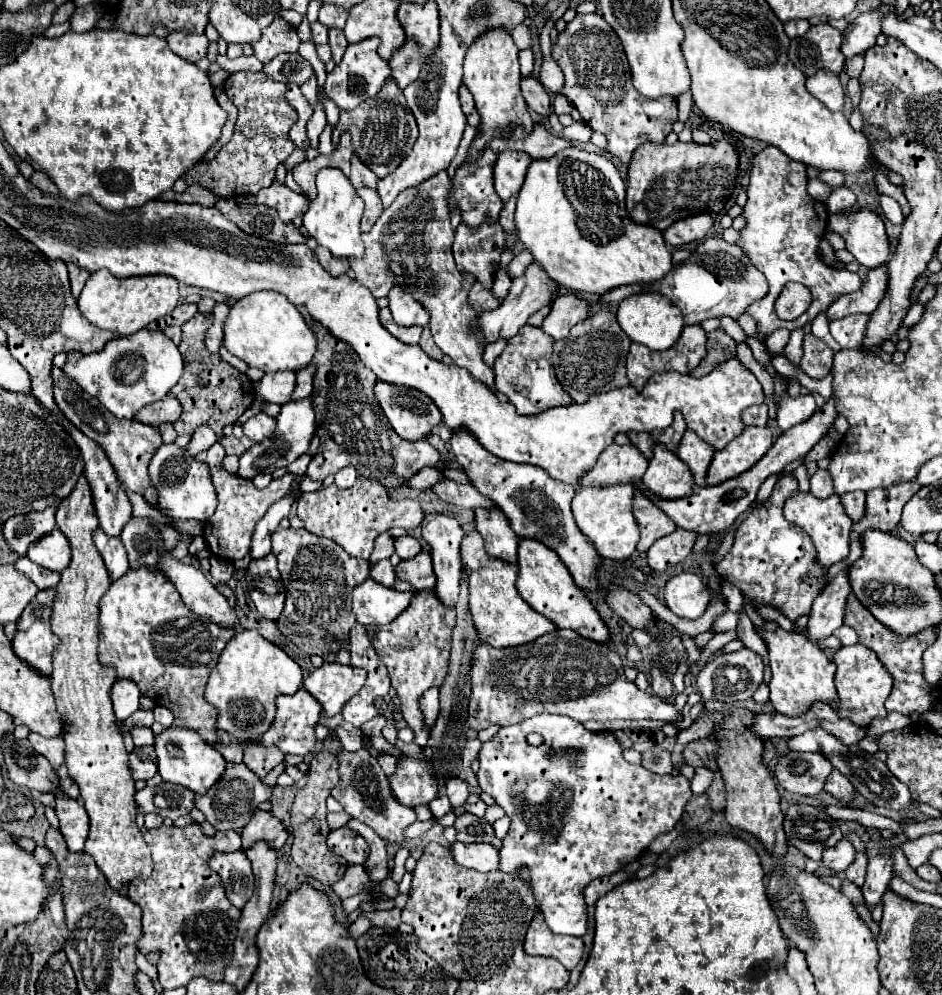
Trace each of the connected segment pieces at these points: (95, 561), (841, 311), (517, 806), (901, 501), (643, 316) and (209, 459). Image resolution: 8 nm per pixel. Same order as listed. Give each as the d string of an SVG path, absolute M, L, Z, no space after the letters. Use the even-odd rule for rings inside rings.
M85 475L79 477L73 493L57 507L57 527L71 543L71 563L63 571L57 585L55 605L51 611L51 629L61 639L53 653L51 689L57 709L63 715L67 729L65 739L65 765L69 775L77 781L81 801L91 819L91 831L85 851L95 859L107 883L119 891L135 879L143 881L153 871L151 851L143 841L143 833L135 823L135 781L127 767L127 751L123 737L115 725L109 691L115 683L115 671L99 661L99 601L107 593L111 579L105 563L93 543L93 533L99 527L95 515L91 487Z
M885 267L871 269L867 273L867 279L863 281L863 287L851 295L841 295L831 303L827 309L827 319L841 319L853 313L871 313L883 299L887 289L887 271Z
M535 715L523 723L501 727L499 733L483 743L479 751L479 787L489 793L505 815L511 817L511 827L503 837L499 849L499 869L503 873L515 873L519 867L529 867L531 887L537 907L545 915L545 923L553 933L583 937L587 931L587 905L583 901L583 887L603 875L611 875L647 851L647 845L661 833L671 831L685 803L691 799L689 781L679 775L655 775L639 765L631 765L623 759L623 747L611 731L587 731L583 723L573 721L567 715ZM537 731L543 735L543 745L531 747L525 735ZM569 751L575 751L577 759L571 759Z
M917 481L899 483L887 489L873 489L867 491L867 515L853 523L853 533L861 535L867 529L879 531L895 531L895 525L901 519L903 505L919 491Z
M643 293L631 295L617 305L617 321L621 329L631 337L631 341L649 347L651 351L665 351L669 349L681 335L685 323L681 311L663 295L659 293Z
M219 441L215 445L211 445L207 451L197 455L199 461L205 461L209 465L213 485L215 485L215 491L219 497L217 511L211 515L211 519L207 519L207 523L203 527L203 539L215 557L233 563L237 559L243 559L249 553L251 535L255 531L257 521L267 513L269 505L273 505L275 501L279 501L281 497L285 497L289 493L289 487L293 483L293 475L287 473L283 479L273 479L265 489L255 489L255 485L251 481L243 481L237 475L227 473L221 465L223 457L225 457L225 449Z

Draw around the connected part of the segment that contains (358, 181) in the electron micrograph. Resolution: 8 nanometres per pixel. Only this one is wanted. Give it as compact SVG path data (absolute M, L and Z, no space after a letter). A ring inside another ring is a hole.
M353 155L353 159L351 159L349 181L351 181L351 185L355 189L361 189L361 187L377 187L377 175L357 155Z

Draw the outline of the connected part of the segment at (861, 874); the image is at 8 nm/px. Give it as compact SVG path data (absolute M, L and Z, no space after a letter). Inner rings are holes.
M857 853L855 861L847 867L845 875L849 881L853 881L857 887L861 887L865 881L865 869L867 869L867 857L865 857L865 853Z

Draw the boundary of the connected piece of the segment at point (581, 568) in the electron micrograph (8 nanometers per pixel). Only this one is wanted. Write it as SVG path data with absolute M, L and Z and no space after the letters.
M467 431L453 433L451 437L451 451L457 459L457 463L467 471L473 485L495 505L505 513L505 517L511 523L511 529L521 539L537 539L539 543L553 549L559 559L565 563L569 573L573 575L575 583L579 587L595 589L597 581L597 563L599 555L593 547L593 543L579 531L573 513L571 513L571 499L575 495L575 489L551 479L543 469L535 465L519 465L503 459L495 459L489 451L483 451L479 447L477 439L469 435Z

